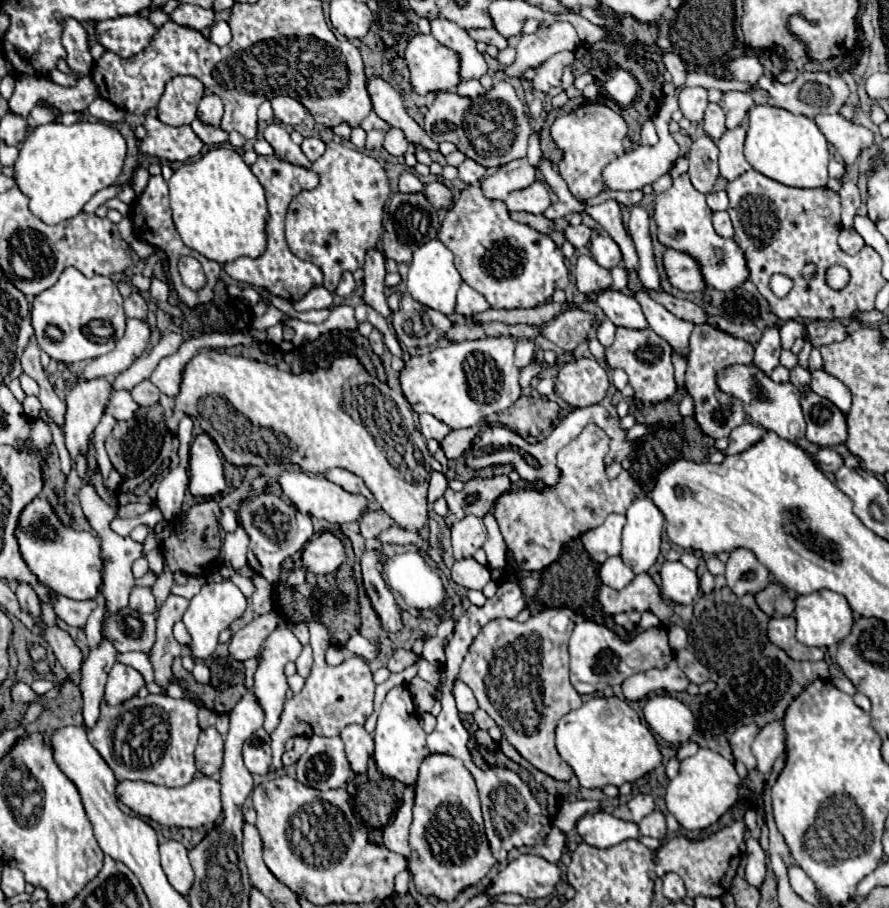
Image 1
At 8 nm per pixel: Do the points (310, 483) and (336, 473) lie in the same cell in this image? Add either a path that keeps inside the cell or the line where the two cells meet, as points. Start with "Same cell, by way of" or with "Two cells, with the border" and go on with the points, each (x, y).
Two cells, with the border (325, 475), (325, 478), (328, 478), (331, 482), (338, 484), (347, 492), (364, 496), (367, 499), (366, 512)

